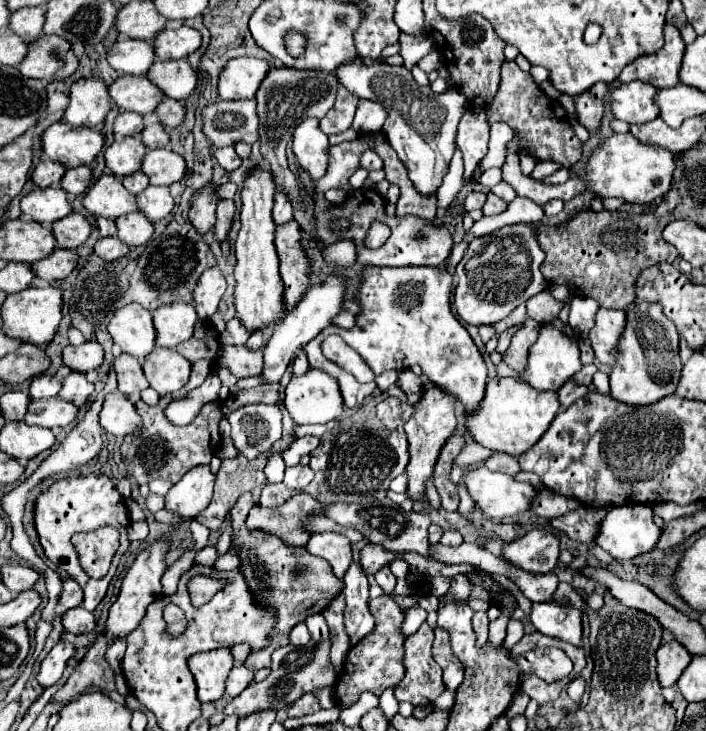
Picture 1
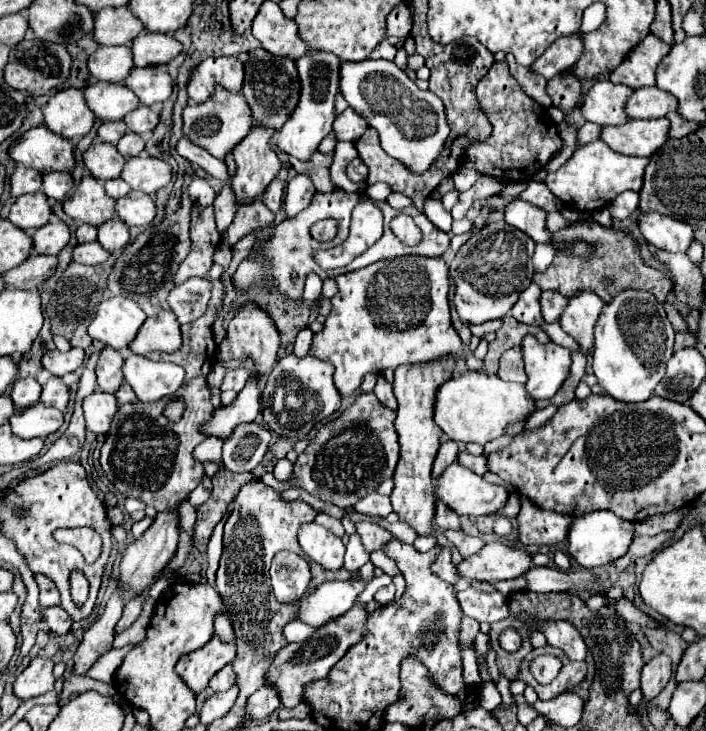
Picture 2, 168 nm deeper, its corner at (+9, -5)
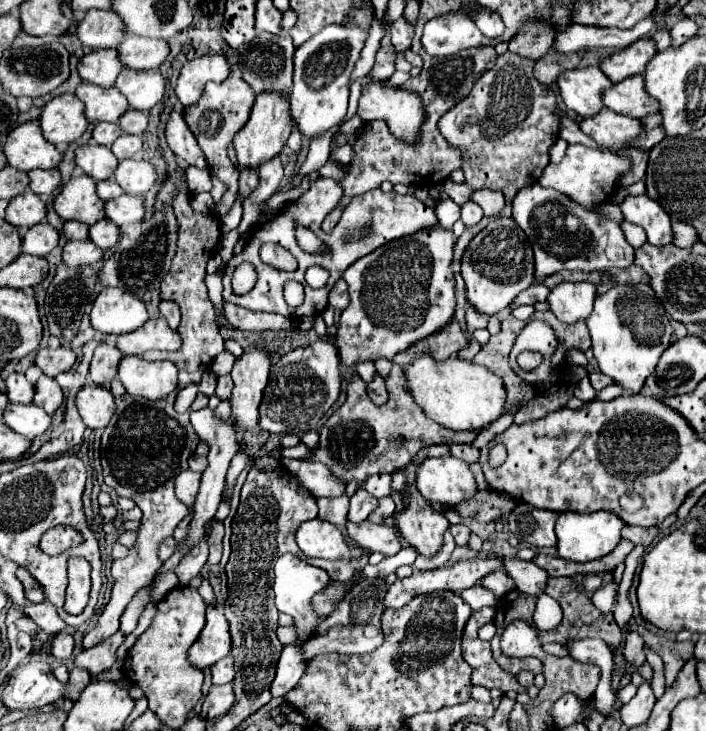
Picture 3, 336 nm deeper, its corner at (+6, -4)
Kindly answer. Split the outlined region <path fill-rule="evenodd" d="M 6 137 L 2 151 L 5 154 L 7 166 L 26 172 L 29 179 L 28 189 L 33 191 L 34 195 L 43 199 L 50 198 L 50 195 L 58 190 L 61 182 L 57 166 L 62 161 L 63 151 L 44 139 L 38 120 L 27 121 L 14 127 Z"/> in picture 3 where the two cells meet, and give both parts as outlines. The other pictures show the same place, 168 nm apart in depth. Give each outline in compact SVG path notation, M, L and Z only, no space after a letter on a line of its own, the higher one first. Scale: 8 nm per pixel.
M38 120L14 127L2 145L7 166L23 172L57 168L63 151L44 139Z
M57 168L33 169L26 172L29 179L28 189L43 199L50 198L58 190L61 175Z

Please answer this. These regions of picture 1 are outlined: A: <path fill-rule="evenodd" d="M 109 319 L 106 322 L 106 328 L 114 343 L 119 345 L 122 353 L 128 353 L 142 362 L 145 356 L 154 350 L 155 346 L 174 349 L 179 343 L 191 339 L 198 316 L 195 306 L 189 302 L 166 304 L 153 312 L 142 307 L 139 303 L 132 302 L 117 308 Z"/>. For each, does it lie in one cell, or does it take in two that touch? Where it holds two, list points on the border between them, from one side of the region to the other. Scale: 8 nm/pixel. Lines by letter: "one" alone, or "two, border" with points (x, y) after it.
A: two, border (152, 312), (154, 329), (155, 345)

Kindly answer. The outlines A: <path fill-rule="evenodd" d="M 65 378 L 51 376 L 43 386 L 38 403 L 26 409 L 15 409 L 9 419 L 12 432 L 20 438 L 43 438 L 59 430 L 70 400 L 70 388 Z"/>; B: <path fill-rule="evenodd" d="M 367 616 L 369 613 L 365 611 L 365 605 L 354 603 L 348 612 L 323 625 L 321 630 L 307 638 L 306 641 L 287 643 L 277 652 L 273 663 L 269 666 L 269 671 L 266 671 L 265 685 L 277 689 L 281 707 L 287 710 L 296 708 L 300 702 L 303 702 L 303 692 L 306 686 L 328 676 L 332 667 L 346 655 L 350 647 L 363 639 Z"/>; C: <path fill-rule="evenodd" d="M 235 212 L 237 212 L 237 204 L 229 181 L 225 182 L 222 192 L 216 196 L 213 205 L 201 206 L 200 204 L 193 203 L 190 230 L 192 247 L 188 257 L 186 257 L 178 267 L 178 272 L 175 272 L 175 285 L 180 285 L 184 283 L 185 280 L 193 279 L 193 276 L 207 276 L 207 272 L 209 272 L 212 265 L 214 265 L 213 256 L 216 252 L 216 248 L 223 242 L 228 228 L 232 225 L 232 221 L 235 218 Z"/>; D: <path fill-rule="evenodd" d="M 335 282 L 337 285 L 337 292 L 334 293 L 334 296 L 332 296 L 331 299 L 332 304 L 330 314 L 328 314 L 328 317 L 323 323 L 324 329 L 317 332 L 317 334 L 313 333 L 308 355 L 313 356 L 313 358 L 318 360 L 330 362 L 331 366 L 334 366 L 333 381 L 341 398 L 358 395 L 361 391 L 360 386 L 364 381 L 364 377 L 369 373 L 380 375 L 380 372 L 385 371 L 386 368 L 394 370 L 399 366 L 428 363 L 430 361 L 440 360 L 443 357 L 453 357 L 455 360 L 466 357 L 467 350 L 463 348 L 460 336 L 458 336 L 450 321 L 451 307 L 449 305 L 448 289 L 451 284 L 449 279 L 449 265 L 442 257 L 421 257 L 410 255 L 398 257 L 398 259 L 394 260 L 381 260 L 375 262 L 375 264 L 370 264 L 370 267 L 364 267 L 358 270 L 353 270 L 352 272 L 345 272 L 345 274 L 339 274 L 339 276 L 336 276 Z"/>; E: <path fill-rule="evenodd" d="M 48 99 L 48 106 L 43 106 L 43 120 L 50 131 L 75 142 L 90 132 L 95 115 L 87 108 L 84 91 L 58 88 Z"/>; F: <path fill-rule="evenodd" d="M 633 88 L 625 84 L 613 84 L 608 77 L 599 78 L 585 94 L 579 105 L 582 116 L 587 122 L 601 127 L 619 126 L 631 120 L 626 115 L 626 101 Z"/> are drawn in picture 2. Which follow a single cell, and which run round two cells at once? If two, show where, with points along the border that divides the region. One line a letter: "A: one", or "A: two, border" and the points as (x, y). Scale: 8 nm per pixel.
A: two, border (40, 401), (47, 406), (56, 407), (63, 413)
B: one
C: two, border (213, 205), (215, 228), (222, 239)
D: one
E: one
F: one

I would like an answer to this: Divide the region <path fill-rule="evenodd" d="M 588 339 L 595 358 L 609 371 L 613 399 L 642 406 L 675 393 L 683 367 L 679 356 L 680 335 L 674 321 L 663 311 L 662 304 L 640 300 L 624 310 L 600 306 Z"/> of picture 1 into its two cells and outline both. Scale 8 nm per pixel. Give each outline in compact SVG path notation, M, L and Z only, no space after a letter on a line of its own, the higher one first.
M654 301L633 302L624 311L624 329L617 340L614 364L609 371L611 397L635 406L656 403L673 395L679 384L683 364L679 356L677 326L668 319L662 304Z
M600 306L589 331L588 339L591 341L595 358L603 363L607 371L610 371L614 364L616 344L624 329L625 316L624 310Z

